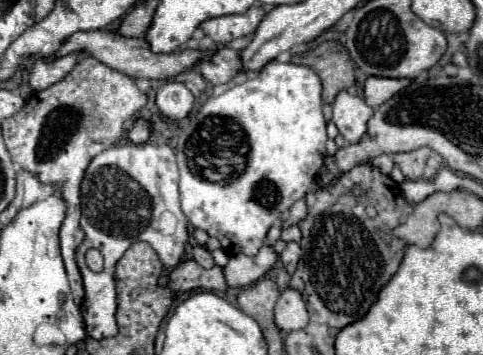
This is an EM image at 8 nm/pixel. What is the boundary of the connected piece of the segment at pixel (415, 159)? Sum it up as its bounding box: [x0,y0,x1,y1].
[391,147,431,179]

